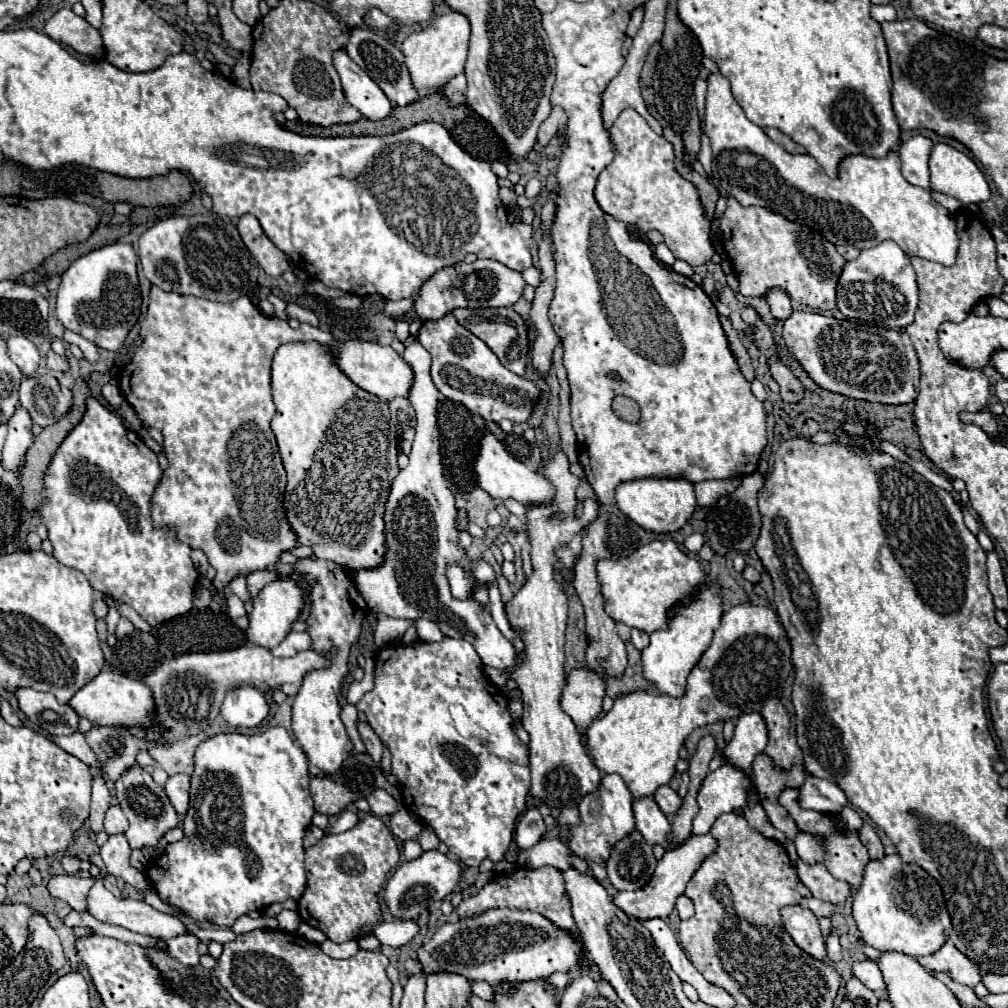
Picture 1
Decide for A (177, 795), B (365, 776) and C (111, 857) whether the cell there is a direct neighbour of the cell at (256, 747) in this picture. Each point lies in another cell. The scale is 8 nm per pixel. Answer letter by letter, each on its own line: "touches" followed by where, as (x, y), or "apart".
A: touches (189, 795)
B: touches (310, 794)
C: touches (148, 877)

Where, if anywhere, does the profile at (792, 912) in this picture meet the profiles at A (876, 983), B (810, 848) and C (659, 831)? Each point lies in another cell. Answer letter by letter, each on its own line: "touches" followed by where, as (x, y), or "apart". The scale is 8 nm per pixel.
A: apart
B: apart
C: apart

